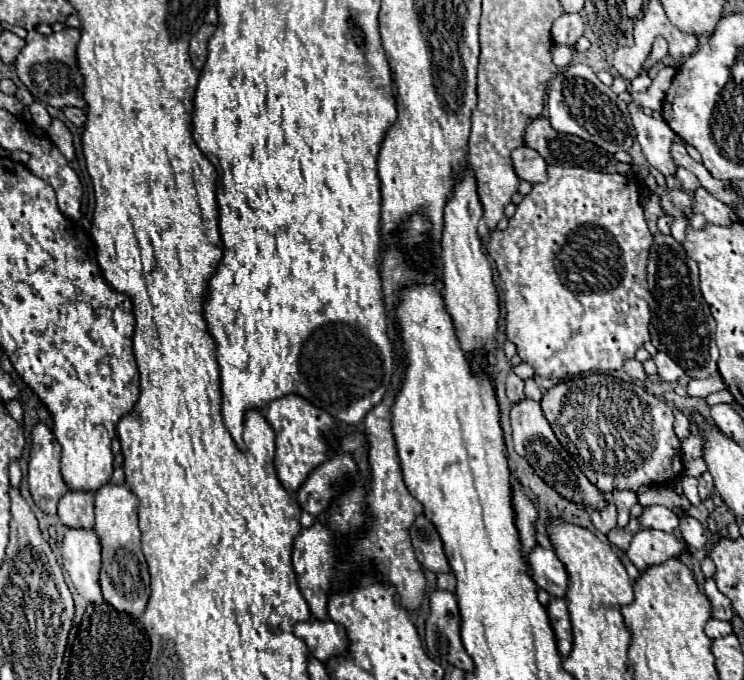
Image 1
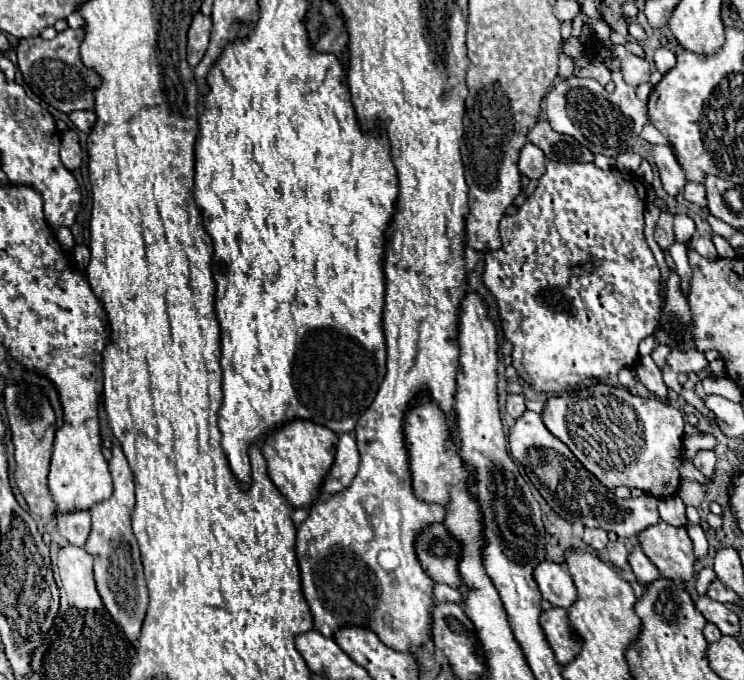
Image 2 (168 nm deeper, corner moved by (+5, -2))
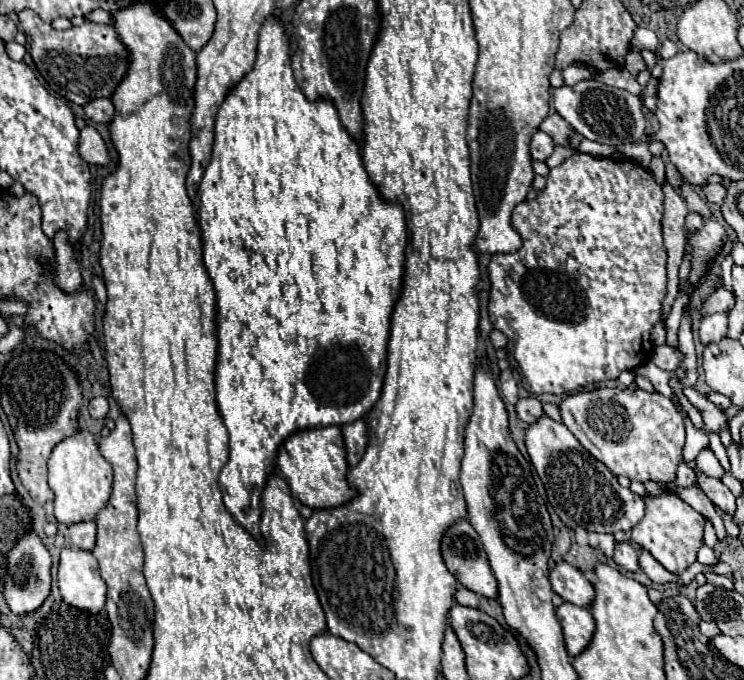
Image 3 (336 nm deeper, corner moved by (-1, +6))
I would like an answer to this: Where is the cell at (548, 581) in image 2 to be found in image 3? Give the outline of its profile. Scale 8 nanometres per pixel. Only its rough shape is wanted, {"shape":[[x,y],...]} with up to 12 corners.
{"shape":[[557,562],[553,592],[575,606],[593,604],[595,588],[575,566]]}

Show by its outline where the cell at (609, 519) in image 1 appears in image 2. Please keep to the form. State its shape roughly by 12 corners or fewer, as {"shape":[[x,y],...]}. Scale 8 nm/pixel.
{"shape":[[585,528],[583,542],[595,550],[607,546],[603,528]]}

